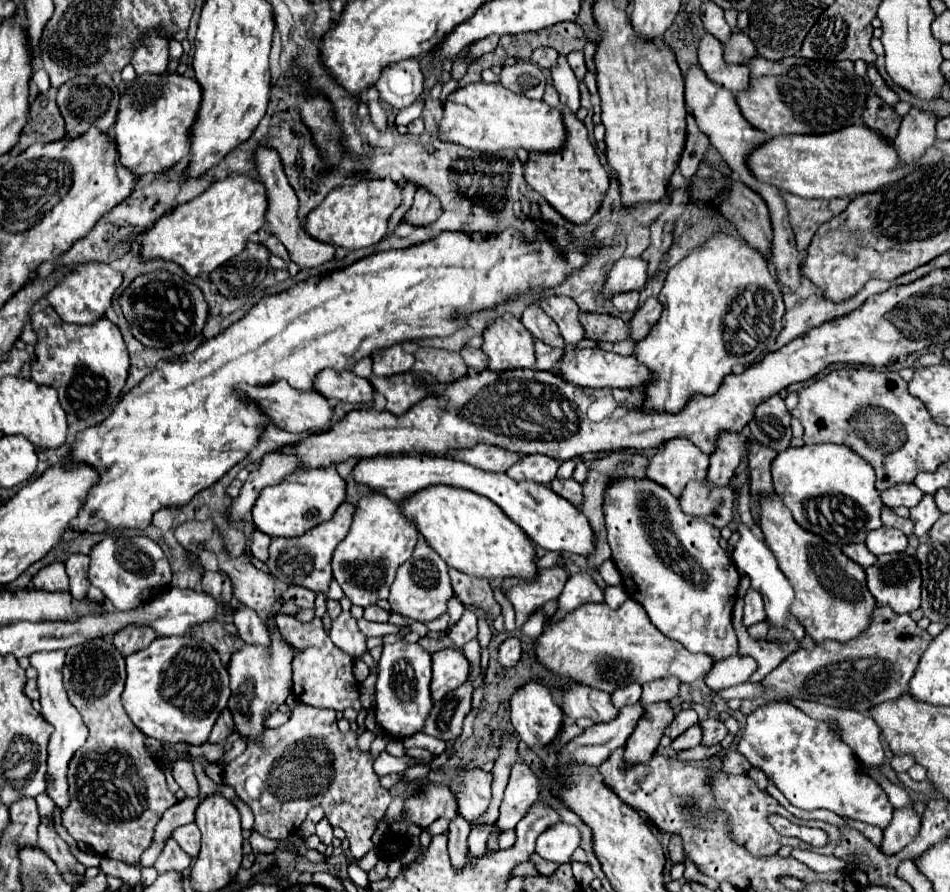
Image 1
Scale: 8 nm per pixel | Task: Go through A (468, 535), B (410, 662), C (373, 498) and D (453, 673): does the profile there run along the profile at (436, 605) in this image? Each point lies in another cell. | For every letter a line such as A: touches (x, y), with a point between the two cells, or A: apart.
A: touches (436, 551)
B: apart
C: touches (400, 566)
D: apart

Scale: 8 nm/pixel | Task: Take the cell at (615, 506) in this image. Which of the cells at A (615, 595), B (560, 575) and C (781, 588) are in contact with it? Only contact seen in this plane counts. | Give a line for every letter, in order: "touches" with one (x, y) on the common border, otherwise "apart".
A: touches (624, 590)
B: apart
C: touches (734, 564)

